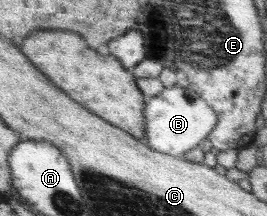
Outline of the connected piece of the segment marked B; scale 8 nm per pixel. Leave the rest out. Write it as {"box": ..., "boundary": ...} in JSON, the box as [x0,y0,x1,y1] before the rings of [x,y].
{"box":[144,84,219,158],"boundary":[[[178,84],[167,87],[159,95],[147,99],[144,118],[146,135],[144,143],[147,143],[153,151],[175,158],[183,157],[183,153],[197,147],[215,129],[219,121],[219,116],[205,100],[194,93],[189,86],[181,87]]]}

